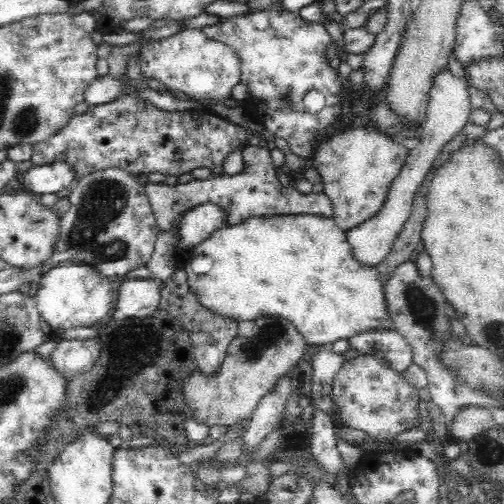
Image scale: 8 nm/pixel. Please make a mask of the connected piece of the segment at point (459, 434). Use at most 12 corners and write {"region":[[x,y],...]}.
{"region":[[460,408],[449,434],[461,441],[498,425],[492,409]]}

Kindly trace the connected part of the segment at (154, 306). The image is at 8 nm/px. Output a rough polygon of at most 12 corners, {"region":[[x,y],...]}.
{"region":[[124,281],[116,311],[146,318],[159,309],[161,284]]}

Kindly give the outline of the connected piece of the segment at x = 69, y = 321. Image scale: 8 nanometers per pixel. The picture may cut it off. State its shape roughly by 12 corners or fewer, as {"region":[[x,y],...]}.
{"region":[[87,264],[46,272],[33,299],[50,338],[112,315],[111,282]]}

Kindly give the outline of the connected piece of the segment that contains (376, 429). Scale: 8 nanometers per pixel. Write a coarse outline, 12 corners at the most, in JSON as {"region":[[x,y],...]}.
{"region":[[372,356],[346,361],[340,425],[376,442],[422,426],[419,390]]}

